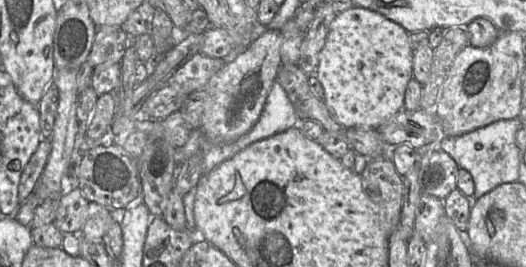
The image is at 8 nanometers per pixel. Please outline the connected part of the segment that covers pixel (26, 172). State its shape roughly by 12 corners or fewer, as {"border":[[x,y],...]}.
{"border":[[42,139],[21,174],[19,204],[34,192],[50,152]]}

